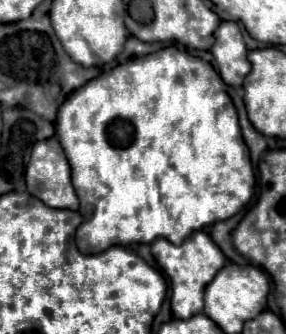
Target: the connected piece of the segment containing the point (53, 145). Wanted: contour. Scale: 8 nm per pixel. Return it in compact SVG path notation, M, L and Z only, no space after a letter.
M56 137L44 139L42 143L36 143L32 149L30 163L26 167L26 187L28 193L42 199L48 207L56 209L78 209L78 197L74 193L72 181L70 181L70 163L66 159L66 153L62 151L62 145Z

